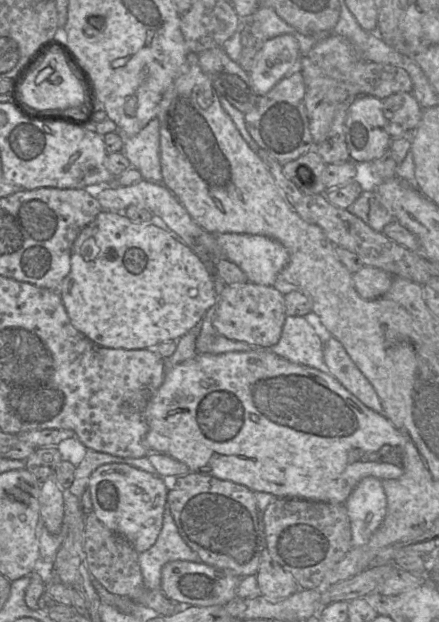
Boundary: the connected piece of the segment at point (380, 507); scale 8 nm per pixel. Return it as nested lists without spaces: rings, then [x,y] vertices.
[[[363,478],[348,496],[345,507],[351,526],[351,548],[367,544],[386,515],[387,500],[381,480]]]

